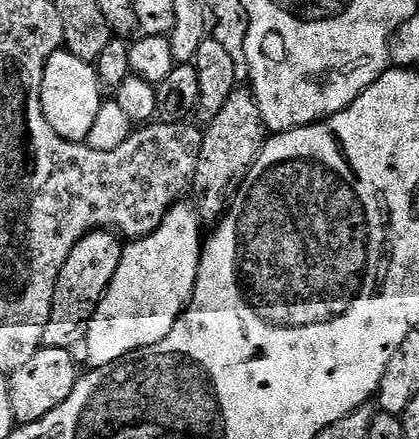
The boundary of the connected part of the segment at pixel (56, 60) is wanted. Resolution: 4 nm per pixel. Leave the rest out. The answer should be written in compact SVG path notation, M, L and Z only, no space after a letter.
M66 48L49 56L41 80L41 108L45 112L45 120L49 120L49 125L59 138L86 143L89 128L93 128L93 120L97 120L97 112L104 101L105 94L92 63L73 56Z

